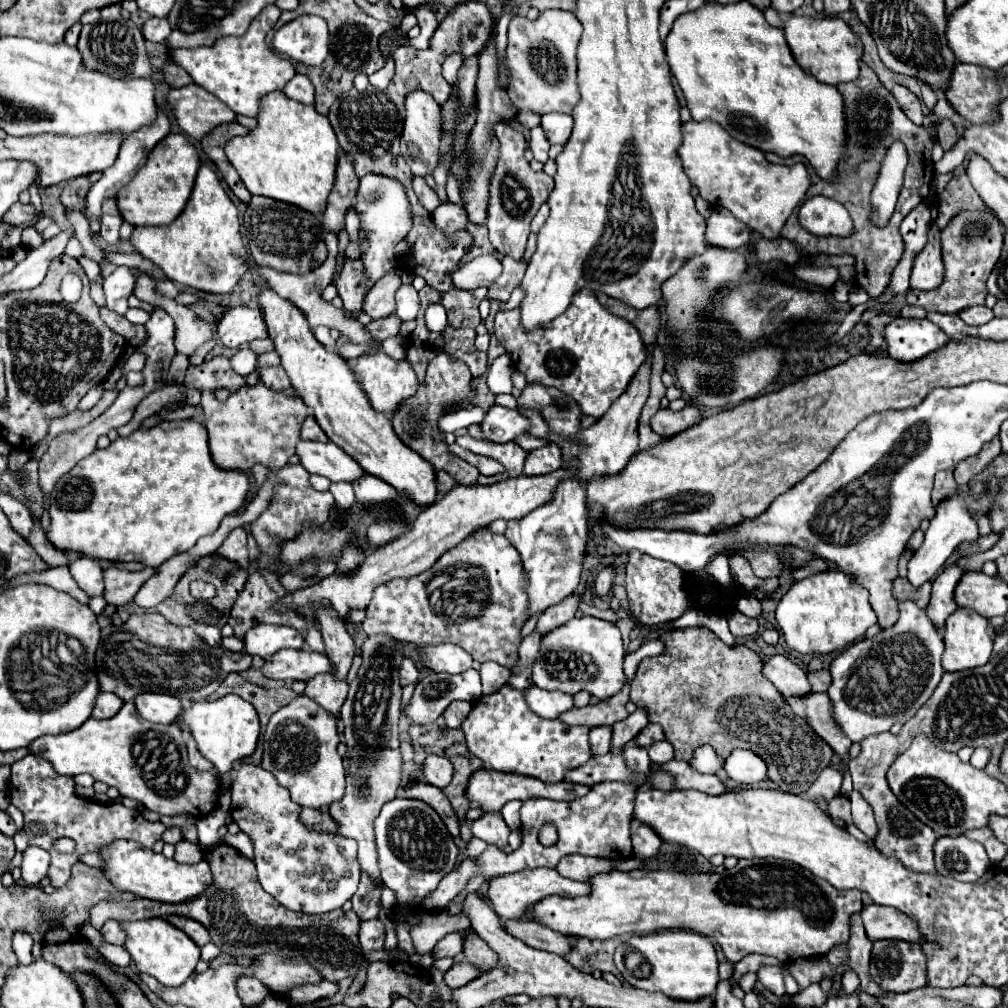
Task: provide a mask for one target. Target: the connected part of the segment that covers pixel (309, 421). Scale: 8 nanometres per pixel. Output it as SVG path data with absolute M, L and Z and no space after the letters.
M312 414L306 416L304 424L302 424L302 430L300 430L300 438L302 440L318 440L318 442L324 442L328 440L328 436L324 434L324 430L316 424L316 418Z

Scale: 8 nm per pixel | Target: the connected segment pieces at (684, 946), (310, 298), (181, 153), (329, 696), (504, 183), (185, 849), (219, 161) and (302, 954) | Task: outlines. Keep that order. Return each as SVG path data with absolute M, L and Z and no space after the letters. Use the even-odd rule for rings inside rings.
M684 930L632 936L616 948L614 964L630 986L648 992L664 992L676 1000L698 1000L702 996L712 996L718 984L718 960L712 942L700 934ZM642 964L650 964L648 976L642 976Z
M324 231L324 242L328 249L328 258L326 258L326 262L320 268L308 272L308 276L292 276L292 274L276 272L276 270L265 267L259 267L259 274L280 298L292 302L306 316L310 328L328 326L332 330L338 330L340 336L344 336L352 344L370 344L370 348L366 350L366 354L374 354L376 352L376 344L374 344L374 338L368 334L368 330L356 318L348 318L342 312L342 308L336 308L336 306L332 306L330 302L326 302L322 298L322 290L332 282L334 264L336 264L336 256L338 256L338 237L329 231Z
M168 134L156 148L148 154L148 160L140 172L132 178L132 184L120 188L116 194L116 204L122 218L132 226L164 226L170 224L190 198L196 172L200 168L200 158L196 148L188 142L184 134Z
M330 661L330 672L324 672L324 676L314 676L306 682L306 696L318 702L324 710L328 710L334 716L340 716L340 708L348 694L348 682L334 678L334 663Z
M498 122L496 128L492 128L492 132L500 142L500 152L498 152L498 164L490 176L486 228L496 252L520 260L526 248L526 240L530 236L530 220L536 214L536 210L548 200L550 192L554 190L554 180L544 172L534 172L530 168L528 160L524 158L526 138L522 136L522 132L516 132L514 128L502 122Z
M182 840L176 844L176 854L174 854L174 860L176 862L182 862L182 864L196 864L202 860L202 852L200 852L200 846L198 844L192 844L188 840Z
M232 122L232 124L218 126L212 134L208 134L208 136L202 140L202 150L204 150L206 156L216 164L216 168L218 168L220 174L222 174L222 178L226 180L226 184L228 184L230 190L234 192L234 196L236 196L240 202L244 202L244 204L248 204L248 200L252 198L252 194L244 188L240 176L236 174L236 170L232 168L232 164L230 164L228 158L224 156L224 144L226 144L230 138L234 138L234 136L244 136L244 134L248 134L248 132L250 132L248 128Z
M218 844L210 848L206 862L210 864L214 884L200 898L184 904L158 904L152 900L136 898L132 902L100 902L90 912L90 924L100 930L106 920L146 920L146 918L166 918L170 914L180 914L204 924L212 936L212 942L220 946L224 954L232 958L248 956L256 958L264 952L274 952L278 956L288 956L294 960L306 960L318 968L326 980L338 982L348 976L356 976L364 962L364 952L358 942L360 918L354 910L342 912L332 910L320 916L306 916L300 912L290 912L280 906L268 892L262 890L256 878L256 866L252 860L244 858L236 848L228 844Z

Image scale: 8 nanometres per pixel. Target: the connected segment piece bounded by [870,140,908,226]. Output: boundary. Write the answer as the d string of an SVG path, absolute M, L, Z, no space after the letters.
M894 140L894 144L888 148L886 158L880 166L878 180L872 188L870 204L872 204L872 224L884 226L896 206L902 182L904 182L904 170L908 164L908 152L906 146L900 140Z

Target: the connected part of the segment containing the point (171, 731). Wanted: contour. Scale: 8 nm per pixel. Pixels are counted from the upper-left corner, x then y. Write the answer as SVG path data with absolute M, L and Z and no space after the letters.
M134 700L124 702L120 712L110 720L96 720L88 718L80 728L58 734L58 736L40 736L30 744L32 754L42 756L52 762L54 770L64 776L78 776L78 774L90 774L94 780L100 780L108 786L116 786L122 796L136 798L142 806L146 806L152 812L158 814L186 814L192 818L204 818L208 816L218 802L218 786L220 786L220 772L216 768L212 772L200 772L188 764L188 754L184 748L184 734L178 726L164 726L164 724L152 724L144 720L134 706Z

